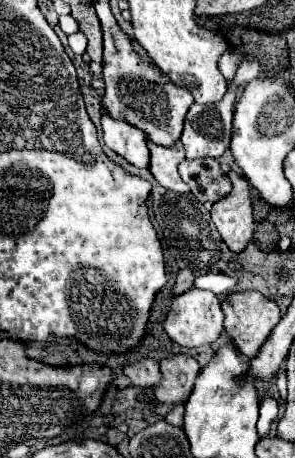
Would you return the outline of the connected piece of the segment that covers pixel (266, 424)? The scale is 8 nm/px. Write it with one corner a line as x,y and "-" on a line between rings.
271,397
263,399
263,403
261,403
261,415
259,415
259,421
257,421
257,429
259,429
261,437
267,435
267,431
271,429
271,423
277,419
277,409
279,407
277,407
275,399
271,399

